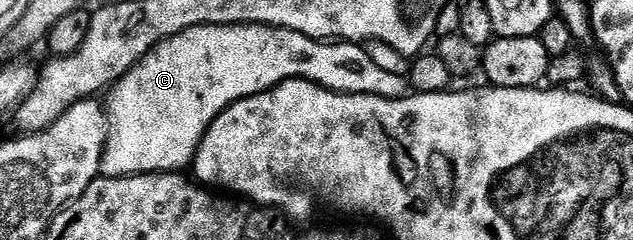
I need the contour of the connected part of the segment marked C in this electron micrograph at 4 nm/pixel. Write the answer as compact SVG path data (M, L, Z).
M250 23L236 27L224 27L223 25L192 27L175 37L164 39L163 42L157 43L126 75L113 84L111 90L108 92L108 95L110 94L109 103L107 102L109 140L105 142L105 154L103 156L104 174L108 178L118 179L124 175L177 173L182 169L188 168L197 155L197 147L201 144L201 138L205 136L205 131L228 107L252 95L262 95L265 91L270 91L272 87L278 87L279 84L284 83L286 79L309 79L312 83L318 83L321 87L327 87L331 91L344 91L346 95L378 95L384 99L404 99L411 91L409 80L406 76L387 73L384 69L379 69L379 65L375 65L375 61L371 61L368 50L356 43L312 39L298 31L288 31L285 27L266 27L260 23Z

